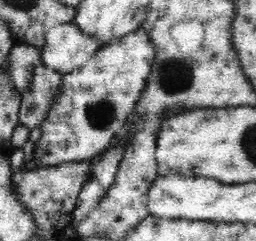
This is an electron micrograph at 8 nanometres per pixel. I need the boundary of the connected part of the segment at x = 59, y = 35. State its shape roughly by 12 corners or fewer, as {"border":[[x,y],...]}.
{"border":[[75,22],[46,33],[41,60],[64,76],[104,44]]}

